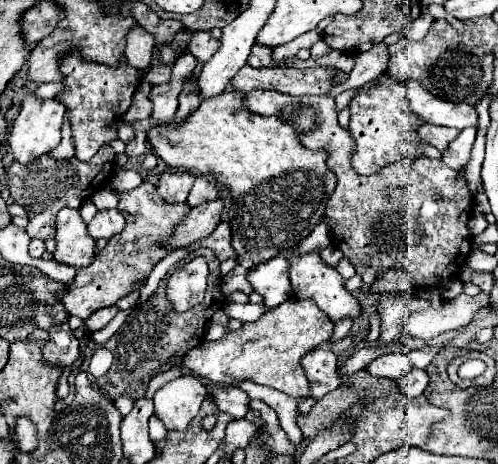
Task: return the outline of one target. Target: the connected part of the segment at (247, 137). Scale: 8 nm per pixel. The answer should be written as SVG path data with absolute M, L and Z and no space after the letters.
M232 90L202 100L198 110L180 124L154 124L146 136L152 150L170 168L184 168L194 174L220 174L220 182L224 180L222 184L230 192L232 206L228 210L228 222L232 230L232 248L236 250L236 268L222 280L224 296L234 290L250 294L252 286L246 280L246 272L304 240L324 214L326 200L336 184L334 174L330 176L330 170L326 168L326 156L322 156L322 152L302 146L296 128L286 124L280 116L258 116L246 112L242 108L242 96L242 92Z

